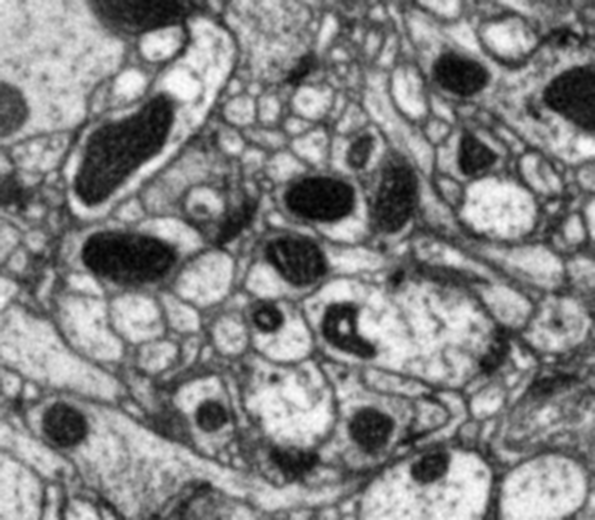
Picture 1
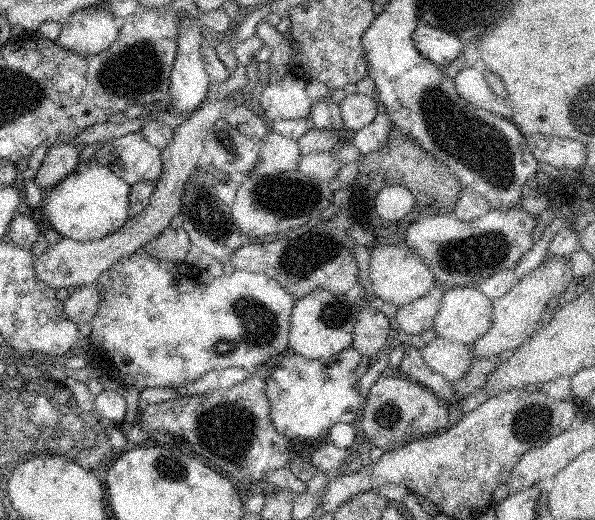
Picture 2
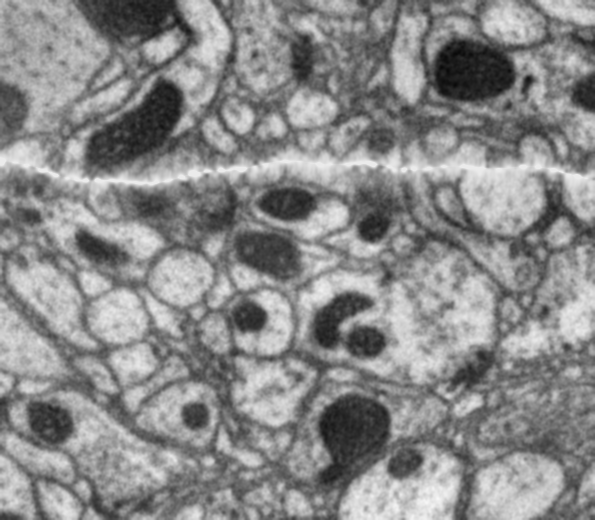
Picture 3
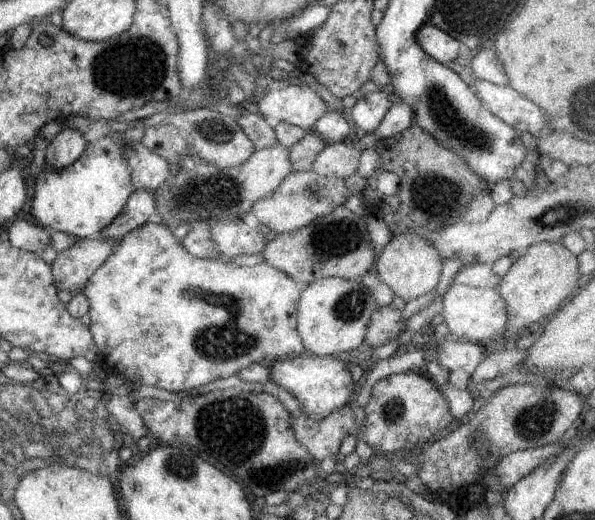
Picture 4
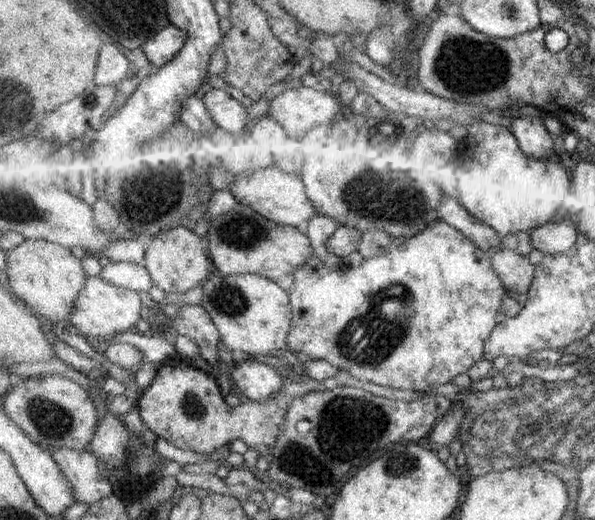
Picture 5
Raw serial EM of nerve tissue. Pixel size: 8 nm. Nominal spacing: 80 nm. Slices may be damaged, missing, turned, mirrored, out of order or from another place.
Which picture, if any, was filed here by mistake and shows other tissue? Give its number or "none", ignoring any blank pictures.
none

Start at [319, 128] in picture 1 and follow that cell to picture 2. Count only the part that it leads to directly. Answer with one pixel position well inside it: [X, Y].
[279, 155]

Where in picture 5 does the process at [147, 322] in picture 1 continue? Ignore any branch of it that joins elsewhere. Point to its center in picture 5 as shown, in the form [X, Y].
[102, 312]

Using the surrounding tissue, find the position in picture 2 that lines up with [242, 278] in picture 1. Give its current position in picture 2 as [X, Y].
[352, 278]

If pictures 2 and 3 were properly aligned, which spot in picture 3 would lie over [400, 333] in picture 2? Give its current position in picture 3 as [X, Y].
[190, 338]

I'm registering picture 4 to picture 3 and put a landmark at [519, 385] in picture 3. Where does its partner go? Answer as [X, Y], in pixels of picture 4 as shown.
[66, 386]

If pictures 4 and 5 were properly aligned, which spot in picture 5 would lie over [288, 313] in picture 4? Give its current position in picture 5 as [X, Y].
[298, 313]

